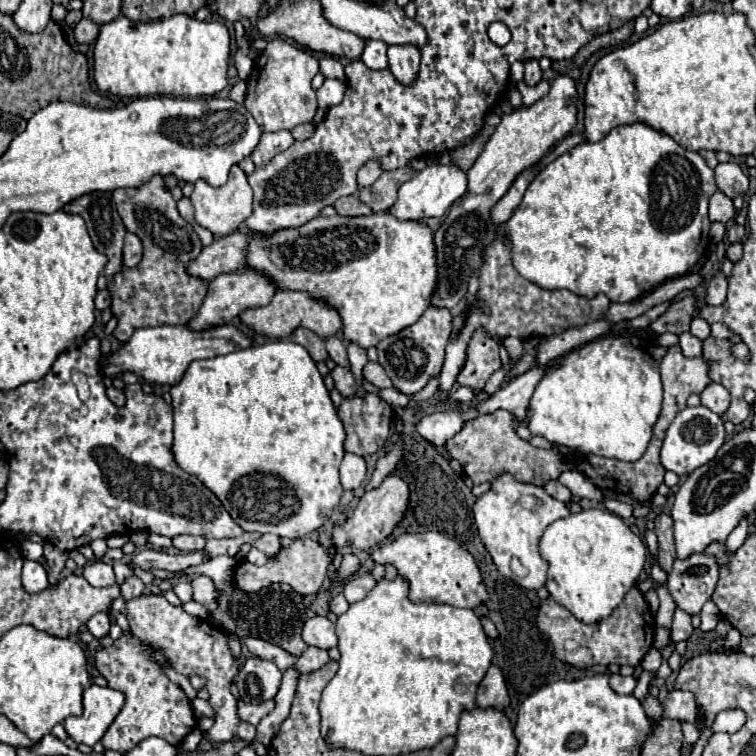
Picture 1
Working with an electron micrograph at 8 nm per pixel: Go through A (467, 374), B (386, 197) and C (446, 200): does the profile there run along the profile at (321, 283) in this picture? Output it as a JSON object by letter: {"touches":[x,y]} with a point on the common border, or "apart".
{"A":"apart","B":{"touches":[379,212]},"C":{"touches":[403,220]}}

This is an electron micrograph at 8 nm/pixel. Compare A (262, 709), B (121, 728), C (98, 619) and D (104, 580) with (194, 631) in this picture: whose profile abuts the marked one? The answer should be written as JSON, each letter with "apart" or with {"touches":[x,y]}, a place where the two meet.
{"A":{"touches":[241,718]},"B":{"touches":[141,641]},"C":"apart","D":"apart"}

